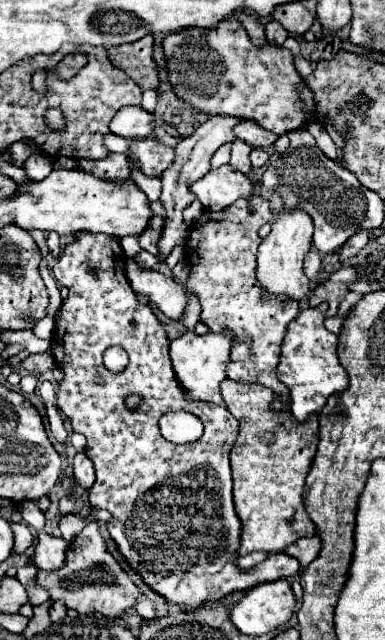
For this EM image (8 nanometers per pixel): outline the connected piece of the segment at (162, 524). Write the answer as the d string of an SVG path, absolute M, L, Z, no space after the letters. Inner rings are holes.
M82 233L72 235L74 243L68 243L52 275L60 285L68 289L66 303L56 317L56 331L52 337L52 353L56 365L64 371L64 381L58 389L58 407L70 419L74 431L86 435L86 455L96 467L96 483L90 489L90 503L98 509L112 513L108 531L118 543L120 553L132 569L136 569L144 583L168 601L182 605L182 611L192 611L200 603L218 601L232 591L246 591L258 583L294 577L300 573L300 561L286 553L268 555L268 559L250 571L236 567L236 549L240 541L240 521L232 503L232 475L228 455L238 435L238 421L224 405L200 403L184 397L184 389L176 383L170 359L170 339L150 305L144 305L134 295L126 275L126 257L120 241L106 233ZM110 347L122 347L130 363L124 371L112 373L104 367L102 357ZM130 393L142 395L142 403L136 409L126 407ZM172 409L184 409L194 413L204 423L204 435L188 445L174 445L160 433L158 421Z

